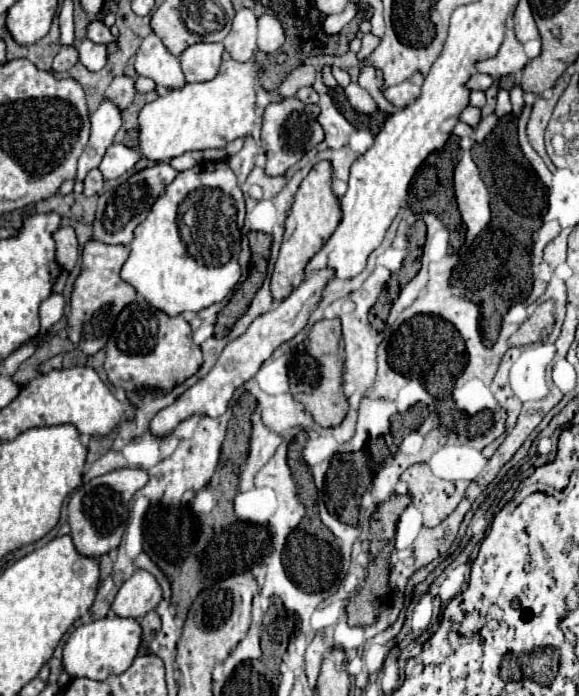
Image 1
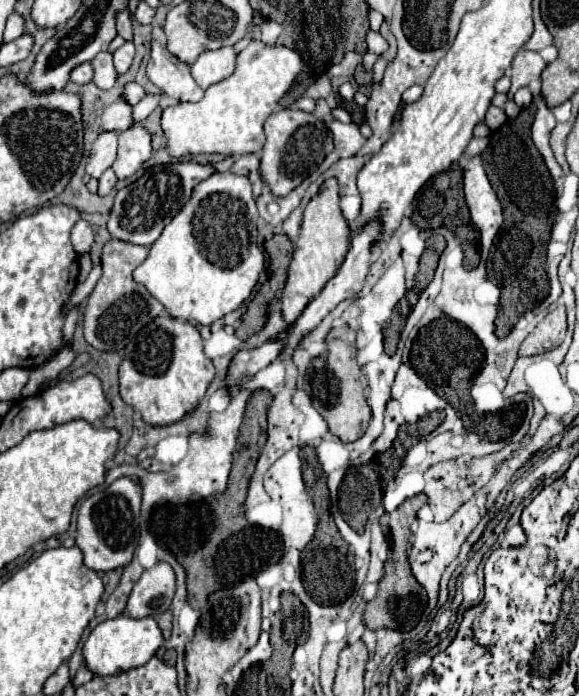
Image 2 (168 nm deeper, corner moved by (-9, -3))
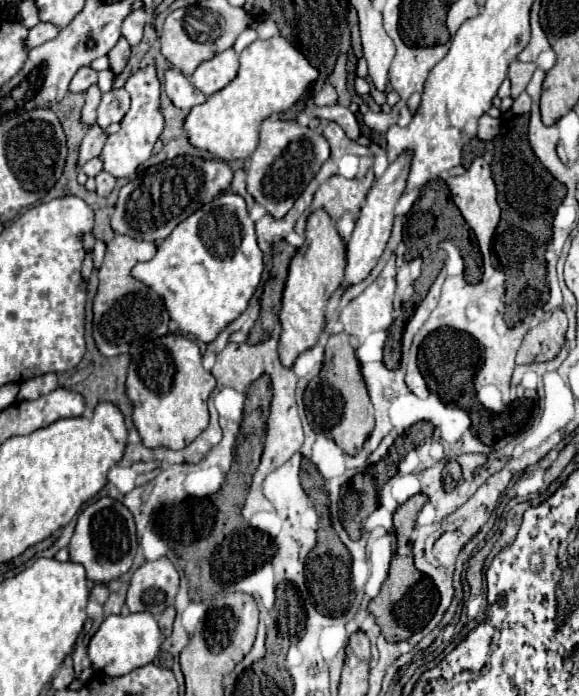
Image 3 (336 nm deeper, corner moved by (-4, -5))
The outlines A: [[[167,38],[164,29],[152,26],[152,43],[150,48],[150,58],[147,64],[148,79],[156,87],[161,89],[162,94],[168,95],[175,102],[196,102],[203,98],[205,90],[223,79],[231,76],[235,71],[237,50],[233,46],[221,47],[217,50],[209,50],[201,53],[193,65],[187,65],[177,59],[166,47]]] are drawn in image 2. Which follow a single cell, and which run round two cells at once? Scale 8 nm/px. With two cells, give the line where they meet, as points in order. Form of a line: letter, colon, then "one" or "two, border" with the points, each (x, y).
A: two, border (190, 66), (189, 72), (192, 78), (204, 90)

